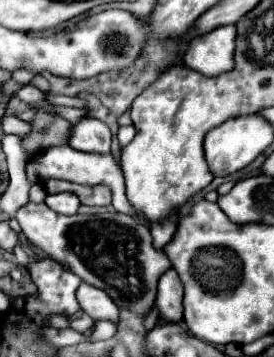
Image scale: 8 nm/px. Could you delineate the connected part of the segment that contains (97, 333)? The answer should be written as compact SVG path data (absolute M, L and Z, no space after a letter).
M99 320L95 322L95 330L90 339L106 340L113 337L116 331L117 331L117 326L111 321Z

